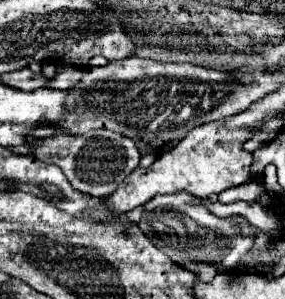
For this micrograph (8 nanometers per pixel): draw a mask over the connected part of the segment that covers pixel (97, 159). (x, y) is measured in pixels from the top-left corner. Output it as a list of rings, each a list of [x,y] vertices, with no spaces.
[[[106,129],[88,131],[78,137],[58,133],[58,135],[40,139],[36,145],[34,145],[34,139],[30,137],[30,141],[24,141],[24,143],[32,147],[32,155],[36,159],[60,167],[66,179],[70,181],[70,185],[76,191],[86,193],[90,197],[106,197],[114,193],[114,189],[118,189],[118,185],[138,167],[138,161],[140,161],[140,153],[134,141]]]

